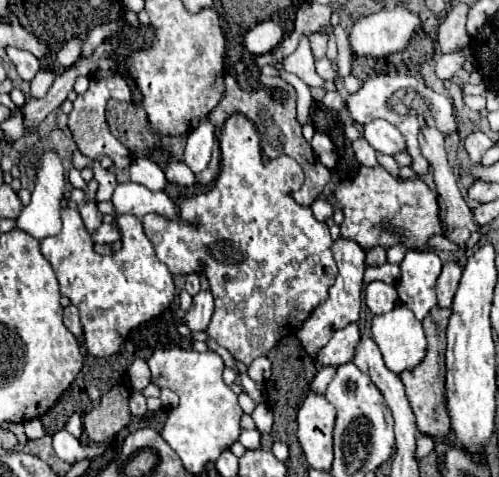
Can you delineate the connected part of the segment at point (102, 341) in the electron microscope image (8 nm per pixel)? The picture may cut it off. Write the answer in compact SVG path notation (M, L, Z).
M62 210L62 230L40 242L44 258L52 264L60 292L80 310L84 328L84 346L90 356L104 358L120 350L120 344L132 328L160 316L174 300L174 282L168 268L158 262L142 224L132 214L116 216L122 232L122 250L112 256L100 256L92 250L92 238L86 232L78 210Z

